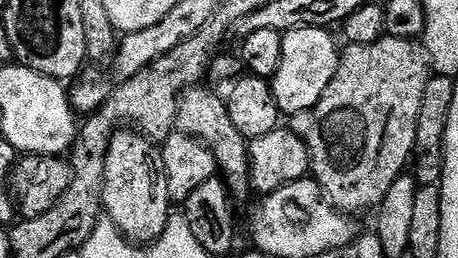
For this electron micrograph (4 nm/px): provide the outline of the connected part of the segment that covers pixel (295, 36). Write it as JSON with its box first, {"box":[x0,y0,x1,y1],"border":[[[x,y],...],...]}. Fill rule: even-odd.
{"box":[271,25,341,115],"border":[[[304,25],[302,29],[283,34],[281,63],[271,81],[280,114],[292,115],[306,109],[314,110],[321,95],[325,95],[325,87],[329,87],[333,75],[337,75],[341,56],[340,46],[335,46],[331,35],[331,29],[318,29],[312,25]]]}

